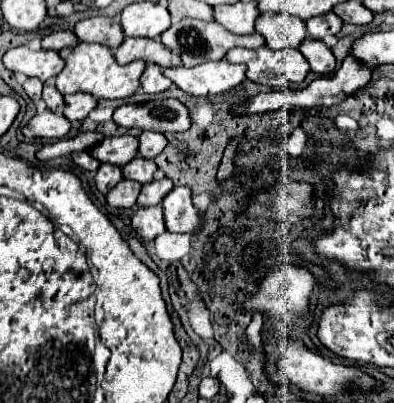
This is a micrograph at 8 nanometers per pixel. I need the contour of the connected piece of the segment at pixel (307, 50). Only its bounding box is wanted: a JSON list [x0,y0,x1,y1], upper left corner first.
[298,39,336,75]

